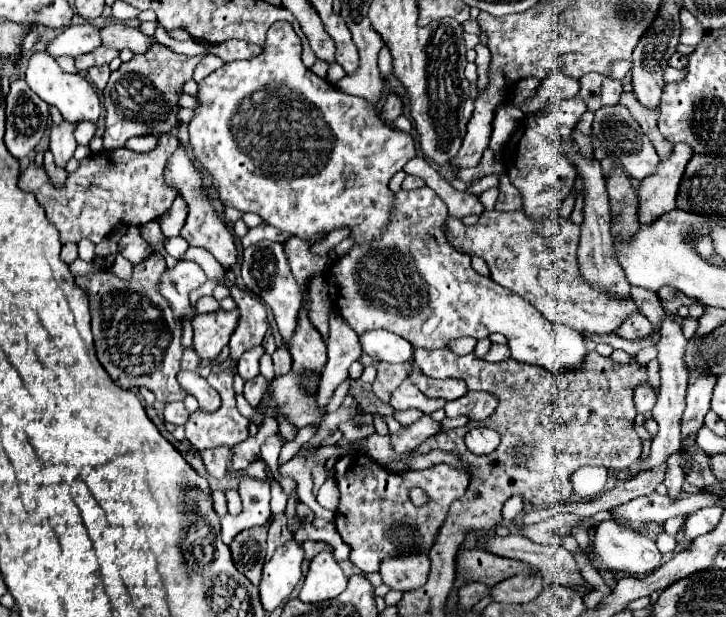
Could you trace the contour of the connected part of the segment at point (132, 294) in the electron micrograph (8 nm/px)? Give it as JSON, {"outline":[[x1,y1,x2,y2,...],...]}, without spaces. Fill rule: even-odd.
{"outline":[[152,253,146,261,134,267,132,281,120,281,110,271,102,271,96,275,78,277,76,285,88,293,96,357,114,383,118,383,122,389,148,387,160,403,170,403,182,401,186,391,176,379,184,351,180,345,182,327,174,323,170,305,156,291,156,283,164,269,164,257]]}

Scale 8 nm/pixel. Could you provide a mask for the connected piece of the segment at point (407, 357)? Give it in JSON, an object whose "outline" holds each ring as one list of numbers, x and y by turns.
{"outline":[[382,329,360,335,360,343,364,353,368,353,372,359,388,363,406,363,414,359,414,347,406,339]]}

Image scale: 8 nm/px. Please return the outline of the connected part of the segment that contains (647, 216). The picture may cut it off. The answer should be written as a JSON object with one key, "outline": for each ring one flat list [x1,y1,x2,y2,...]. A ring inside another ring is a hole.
{"outline":[[684,143,674,145,670,159,658,165,656,175,642,181,638,195,638,221,642,225,654,223,658,215,664,215,674,209,674,199,678,193,678,183,682,179,682,171,694,153]]}

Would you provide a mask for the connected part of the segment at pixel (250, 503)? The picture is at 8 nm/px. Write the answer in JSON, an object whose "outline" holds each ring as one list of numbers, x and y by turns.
{"outline":[[238,477,240,479,240,497,242,497,242,513,232,517,222,517,222,541,226,545,232,543,232,539,250,527,266,525,270,521,270,483,252,479,252,477]]}

